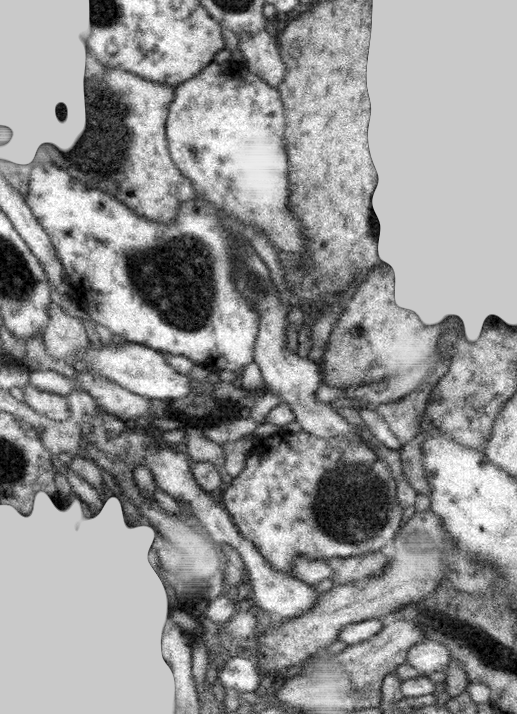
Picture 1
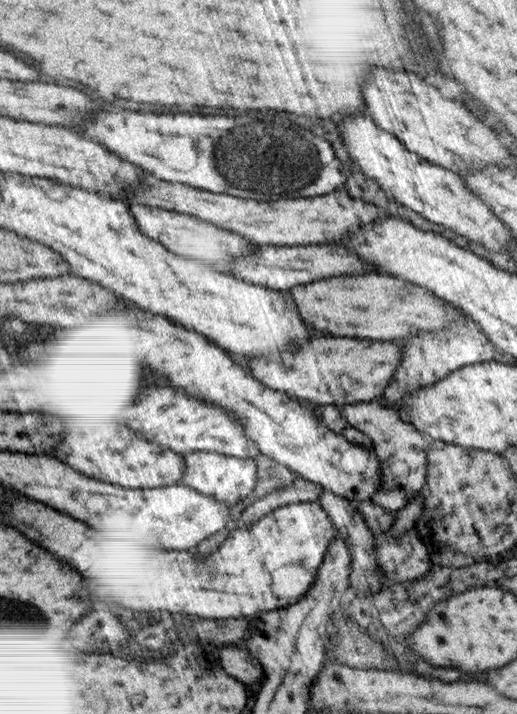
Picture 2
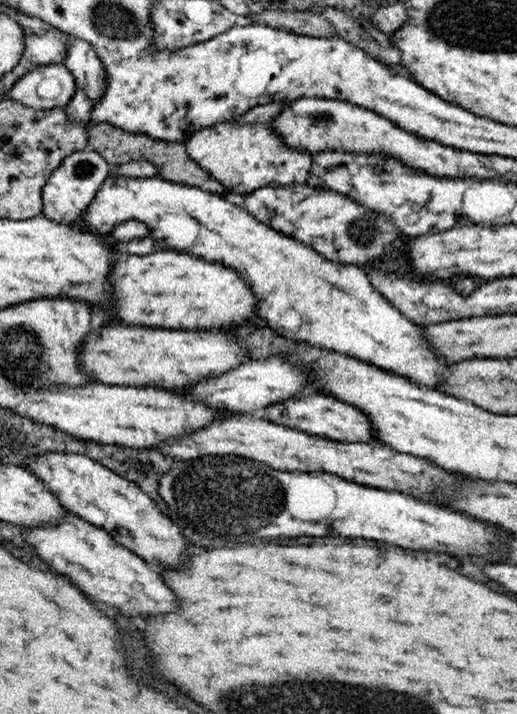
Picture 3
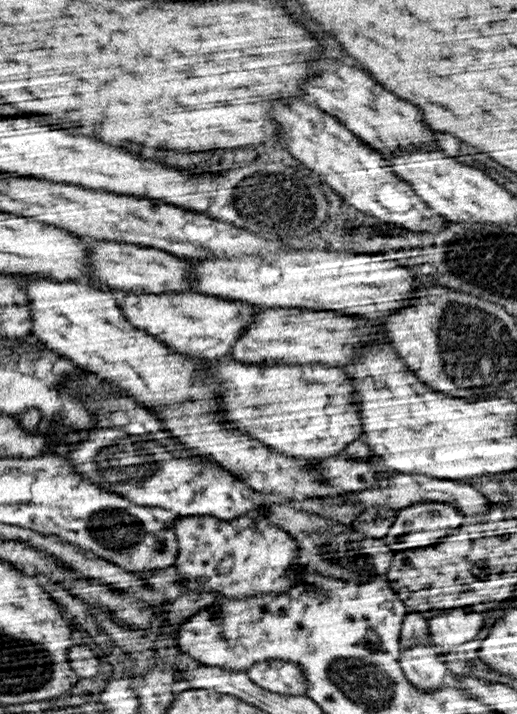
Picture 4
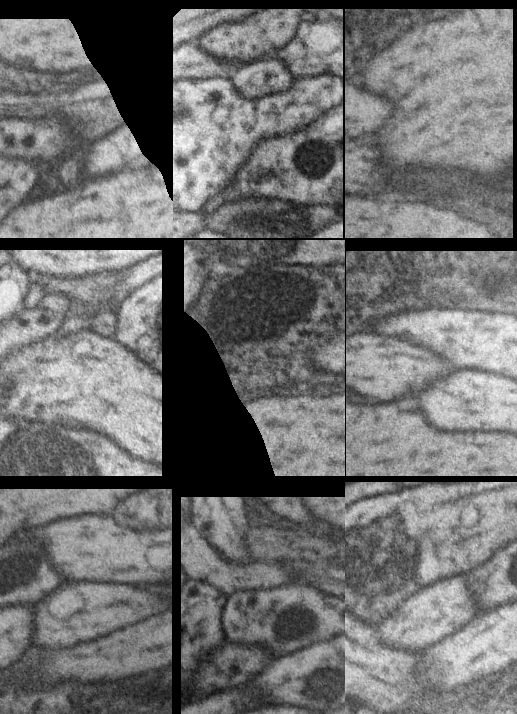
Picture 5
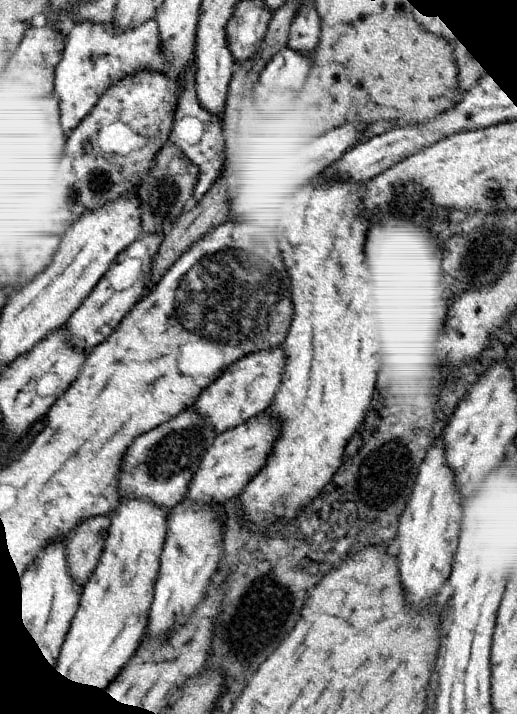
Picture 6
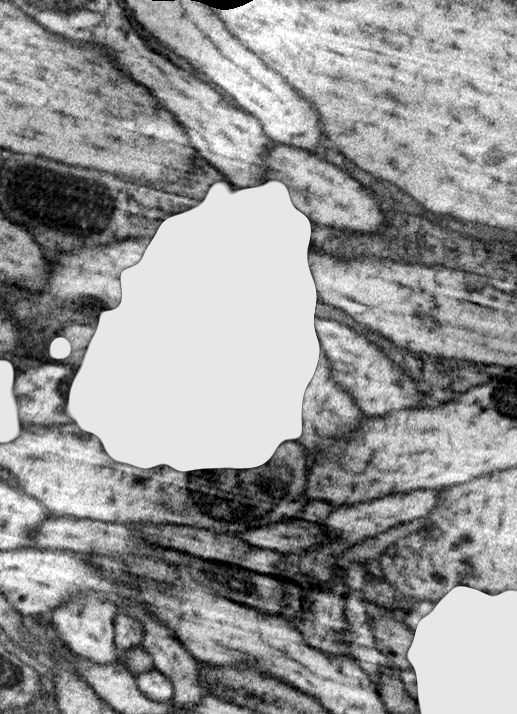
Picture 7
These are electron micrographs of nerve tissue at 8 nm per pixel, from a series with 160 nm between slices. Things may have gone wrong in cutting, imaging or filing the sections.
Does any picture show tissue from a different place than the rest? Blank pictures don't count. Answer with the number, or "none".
1

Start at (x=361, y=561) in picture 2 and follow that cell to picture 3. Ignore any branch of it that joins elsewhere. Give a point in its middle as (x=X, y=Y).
(x=82, y=61)

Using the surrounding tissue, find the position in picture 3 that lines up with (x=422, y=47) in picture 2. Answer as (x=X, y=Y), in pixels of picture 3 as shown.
(x=73, y=615)

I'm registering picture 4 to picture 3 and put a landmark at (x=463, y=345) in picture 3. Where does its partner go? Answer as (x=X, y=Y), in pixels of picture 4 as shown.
(x=40, y=344)

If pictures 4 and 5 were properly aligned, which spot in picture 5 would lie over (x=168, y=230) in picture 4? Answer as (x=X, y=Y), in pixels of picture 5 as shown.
(x=32, y=669)

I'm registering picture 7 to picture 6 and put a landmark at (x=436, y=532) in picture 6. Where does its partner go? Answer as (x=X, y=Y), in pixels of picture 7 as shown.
(x=265, y=163)

